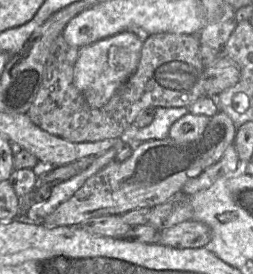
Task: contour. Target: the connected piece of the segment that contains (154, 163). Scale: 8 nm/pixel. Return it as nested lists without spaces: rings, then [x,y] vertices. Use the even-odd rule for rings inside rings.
[[[219,110],[210,118],[203,133],[192,142],[179,142],[168,137],[140,143],[129,158],[110,162],[88,178],[71,198],[38,222],[49,227],[81,225],[93,217],[121,215],[134,209],[160,205],[181,192],[189,179],[216,163],[234,143],[236,129],[232,119]]]

